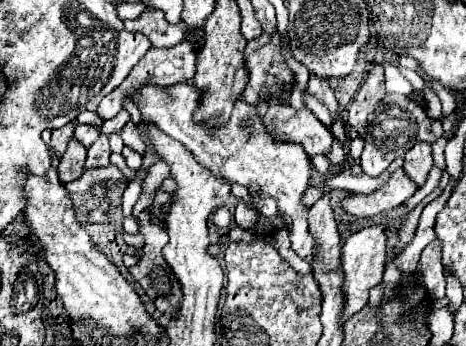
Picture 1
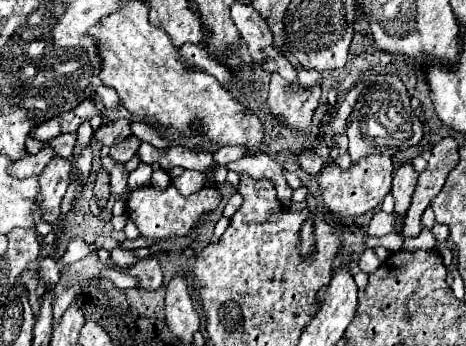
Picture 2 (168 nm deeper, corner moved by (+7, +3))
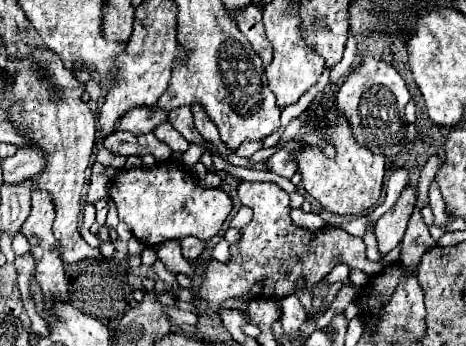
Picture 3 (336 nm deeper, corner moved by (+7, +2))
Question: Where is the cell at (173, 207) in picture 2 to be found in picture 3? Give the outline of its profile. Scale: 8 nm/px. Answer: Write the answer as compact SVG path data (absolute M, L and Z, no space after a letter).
M168 158L146 170L124 170L110 182L110 196L116 202L118 218L126 222L132 234L146 246L154 246L172 238L194 236L210 240L218 234L222 222L232 210L232 200L222 188L196 188L196 178L180 162Z

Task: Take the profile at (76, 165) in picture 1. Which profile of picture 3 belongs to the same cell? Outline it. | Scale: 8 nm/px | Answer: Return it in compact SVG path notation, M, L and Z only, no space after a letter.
M32 192L32 210L28 220L22 226L22 234L28 238L32 246L32 256L36 258L36 282L48 300L64 300L68 302L68 280L64 274L64 260L60 260L60 242L52 234L52 220L56 218L56 208L52 208L52 200L48 200L48 192Z

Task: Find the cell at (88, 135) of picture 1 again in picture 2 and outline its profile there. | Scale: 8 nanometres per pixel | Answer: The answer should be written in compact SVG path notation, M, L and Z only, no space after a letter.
M76 133L74 135L58 135L56 139L48 141L46 145L50 145L54 149L54 157L70 159L72 151L74 151L74 143L76 143Z

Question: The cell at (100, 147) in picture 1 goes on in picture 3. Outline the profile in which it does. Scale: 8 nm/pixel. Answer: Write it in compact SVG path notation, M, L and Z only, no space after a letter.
M132 108L128 110L122 120L116 122L116 130L122 130L122 132L132 132L134 136L138 134L146 134L146 132L152 132L156 124L160 124L162 120L166 120L166 112L162 110L156 110L156 112L150 112L148 108Z

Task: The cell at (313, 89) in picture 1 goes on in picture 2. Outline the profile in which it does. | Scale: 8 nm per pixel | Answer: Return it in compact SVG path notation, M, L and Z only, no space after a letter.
M232 5L232 21L236 23L242 39L248 43L248 51L252 59L262 65L268 73L280 73L284 79L298 79L296 69L288 63L284 55L280 55L272 45L272 33L266 21L256 13L252 5Z

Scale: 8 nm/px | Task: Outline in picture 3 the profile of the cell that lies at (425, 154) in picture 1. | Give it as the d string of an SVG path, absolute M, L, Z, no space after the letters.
M406 186L400 198L396 200L396 204L390 208L390 212L378 218L374 234L378 238L378 246L382 254L390 252L402 242L402 236L406 232L406 224L414 210L414 204L416 204L416 192L412 190L412 186Z

